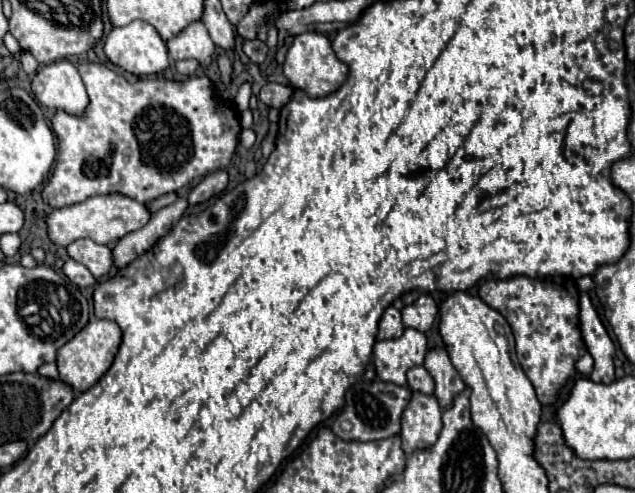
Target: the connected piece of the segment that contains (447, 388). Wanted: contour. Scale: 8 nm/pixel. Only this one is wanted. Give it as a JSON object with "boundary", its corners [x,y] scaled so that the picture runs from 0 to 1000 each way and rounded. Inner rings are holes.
{"boundary":[[[701,702],[682,706],[669,726],[669,746],[685,771],[685,803],[694,828],[704,828],[713,815],[713,803],[732,787],[729,767],[723,763],[720,746],[710,738],[704,706]]]}

